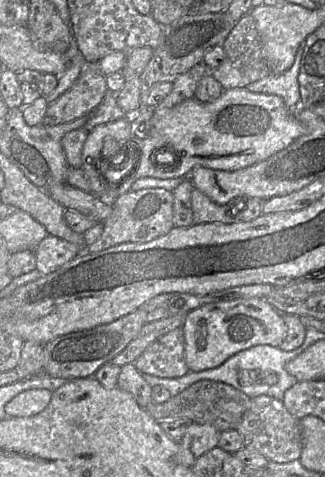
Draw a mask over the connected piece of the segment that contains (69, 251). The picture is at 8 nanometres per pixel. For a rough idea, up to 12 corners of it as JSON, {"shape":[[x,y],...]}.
{"shape":[[47,235],[34,249],[35,270],[47,275],[78,248]]}

